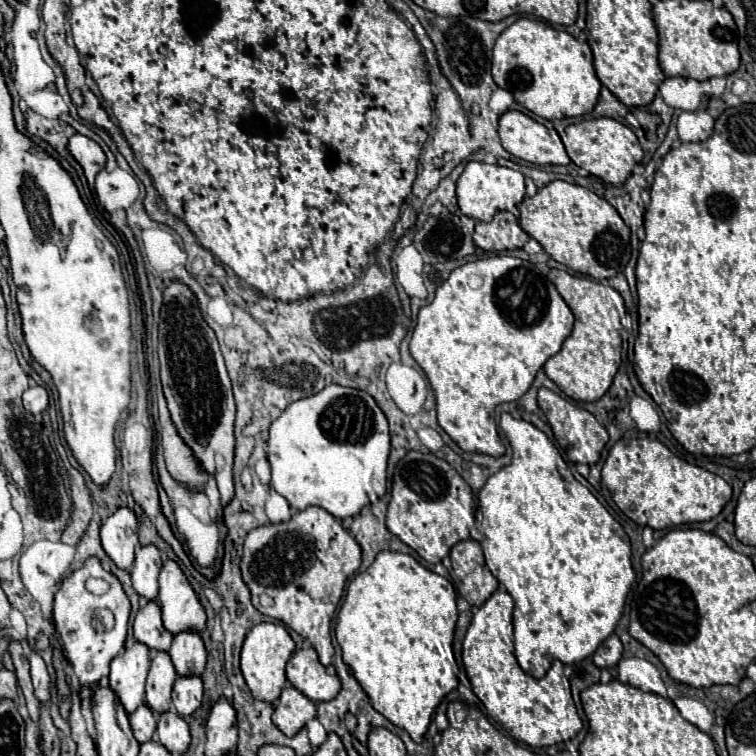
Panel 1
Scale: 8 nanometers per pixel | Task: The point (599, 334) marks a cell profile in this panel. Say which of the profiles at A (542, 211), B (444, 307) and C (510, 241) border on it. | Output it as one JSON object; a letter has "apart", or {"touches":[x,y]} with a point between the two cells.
{"A":{"touches":[590,278]},"B":{"touches":[571,313]},"C":"apart"}

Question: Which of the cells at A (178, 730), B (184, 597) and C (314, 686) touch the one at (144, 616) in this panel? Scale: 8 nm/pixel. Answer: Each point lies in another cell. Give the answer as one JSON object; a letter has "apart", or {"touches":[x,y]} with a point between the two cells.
{"A":"apart","B":{"touches":[162,619]},"C":"apart"}

